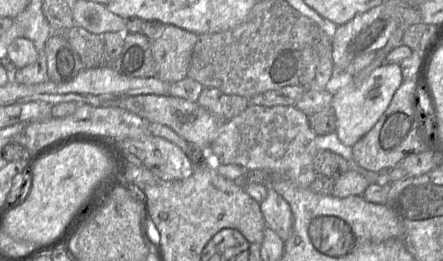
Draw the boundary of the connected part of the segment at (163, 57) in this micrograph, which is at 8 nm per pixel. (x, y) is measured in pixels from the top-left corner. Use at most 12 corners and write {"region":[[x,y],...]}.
{"region":[[168,24],[152,41],[157,77],[188,75],[198,35]]}

